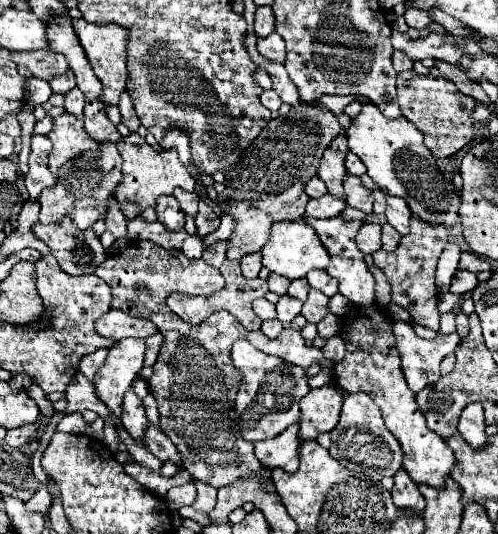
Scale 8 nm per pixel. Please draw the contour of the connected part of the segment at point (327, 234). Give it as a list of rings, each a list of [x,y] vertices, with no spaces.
[[[332,217],[332,219],[308,219],[306,223],[310,223],[314,227],[314,231],[318,233],[320,241],[324,243],[324,247],[330,253],[330,265],[326,269],[328,275],[332,275],[334,279],[338,279],[338,291],[348,297],[354,305],[362,305],[368,307],[374,303],[374,287],[376,281],[364,261],[364,255],[360,253],[360,249],[356,247],[356,231],[362,227],[362,221],[346,221],[342,217]]]

